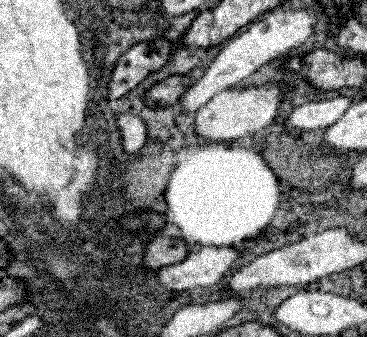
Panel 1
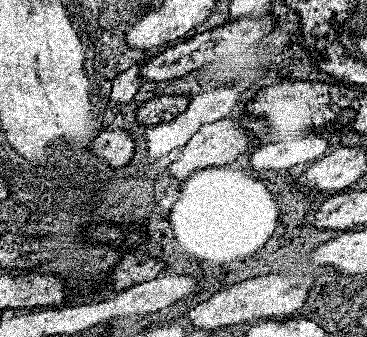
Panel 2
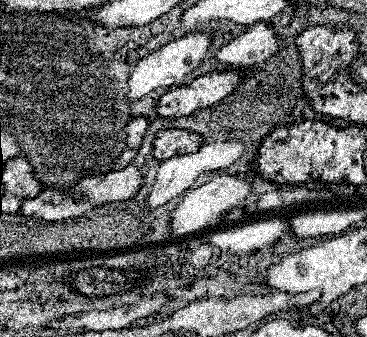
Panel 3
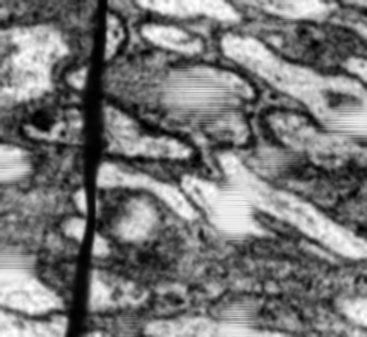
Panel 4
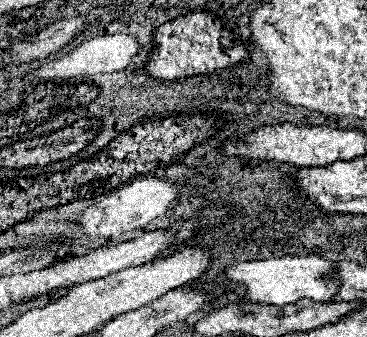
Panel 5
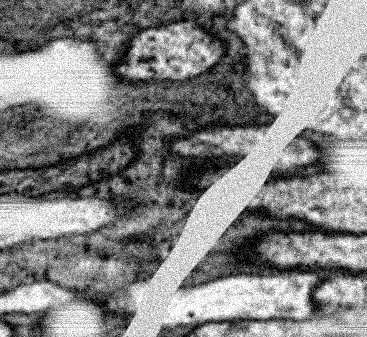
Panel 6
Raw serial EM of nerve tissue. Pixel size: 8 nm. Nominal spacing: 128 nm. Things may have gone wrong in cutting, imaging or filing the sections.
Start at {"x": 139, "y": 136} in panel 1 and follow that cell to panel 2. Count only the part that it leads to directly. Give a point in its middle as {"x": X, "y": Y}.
{"x": 117, "y": 147}

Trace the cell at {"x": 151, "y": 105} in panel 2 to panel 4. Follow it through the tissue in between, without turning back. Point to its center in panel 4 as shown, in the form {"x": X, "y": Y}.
{"x": 230, "y": 129}

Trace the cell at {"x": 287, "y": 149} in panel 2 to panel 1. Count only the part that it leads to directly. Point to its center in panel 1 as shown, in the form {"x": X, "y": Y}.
{"x": 309, "y": 117}

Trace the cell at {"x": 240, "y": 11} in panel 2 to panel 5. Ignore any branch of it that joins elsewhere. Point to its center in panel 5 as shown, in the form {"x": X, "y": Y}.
{"x": 112, "y": 53}

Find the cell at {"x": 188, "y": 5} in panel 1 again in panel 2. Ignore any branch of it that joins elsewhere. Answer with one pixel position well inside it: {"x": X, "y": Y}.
{"x": 175, "y": 18}

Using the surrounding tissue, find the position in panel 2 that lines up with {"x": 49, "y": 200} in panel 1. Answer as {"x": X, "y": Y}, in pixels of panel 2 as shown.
{"x": 52, "y": 204}

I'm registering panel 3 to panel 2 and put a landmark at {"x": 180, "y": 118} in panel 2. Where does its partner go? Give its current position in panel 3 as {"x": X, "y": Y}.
{"x": 211, "y": 151}

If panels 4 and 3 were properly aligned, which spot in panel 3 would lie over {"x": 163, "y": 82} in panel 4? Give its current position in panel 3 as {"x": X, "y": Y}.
{"x": 217, "y": 110}

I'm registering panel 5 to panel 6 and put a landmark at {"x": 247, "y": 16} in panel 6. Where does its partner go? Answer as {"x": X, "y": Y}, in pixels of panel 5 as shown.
{"x": 245, "y": 19}

